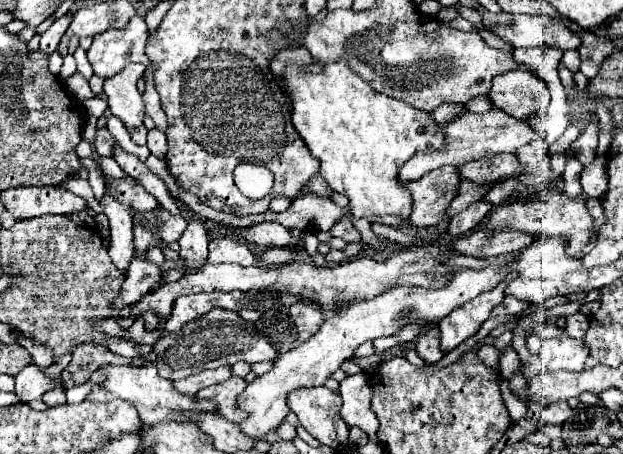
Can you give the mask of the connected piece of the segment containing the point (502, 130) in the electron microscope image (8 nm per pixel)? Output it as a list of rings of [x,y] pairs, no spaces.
[[[491,109],[487,113],[471,113],[467,111],[467,115],[461,115],[457,119],[453,119],[447,125],[441,125],[445,137],[447,137],[447,147],[443,151],[435,151],[435,153],[417,153],[411,161],[407,161],[401,167],[399,179],[403,183],[407,181],[417,181],[419,177],[423,177],[425,173],[439,169],[443,165],[453,165],[453,167],[461,167],[467,161],[491,155],[491,153],[515,153],[521,145],[539,139],[539,131],[533,129],[529,123],[519,121],[515,117],[509,117],[507,113],[499,111],[499,109]]]

